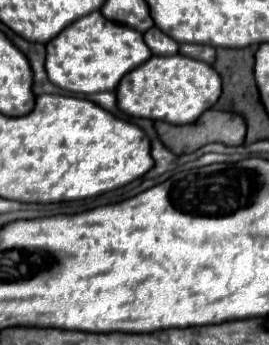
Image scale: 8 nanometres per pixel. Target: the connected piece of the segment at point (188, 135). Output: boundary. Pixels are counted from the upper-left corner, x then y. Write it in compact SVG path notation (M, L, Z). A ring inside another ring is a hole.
M208 109L196 123L186 127L172 127L170 123L154 123L160 141L176 155L192 153L208 143L242 145L246 137L246 123L238 113Z

